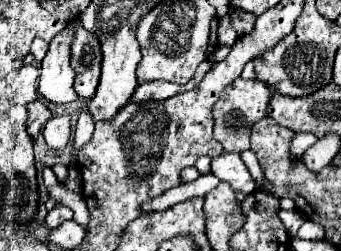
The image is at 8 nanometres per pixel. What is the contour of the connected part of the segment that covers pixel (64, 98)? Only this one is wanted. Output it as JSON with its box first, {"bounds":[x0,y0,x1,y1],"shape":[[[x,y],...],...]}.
{"bounds":[37,28,79,104],"shape":[[[65,28],[51,40],[49,52],[43,58],[37,92],[53,104],[69,104],[79,100],[73,90],[75,72],[69,66],[69,40],[73,40],[73,36],[69,36],[69,28]]]}

